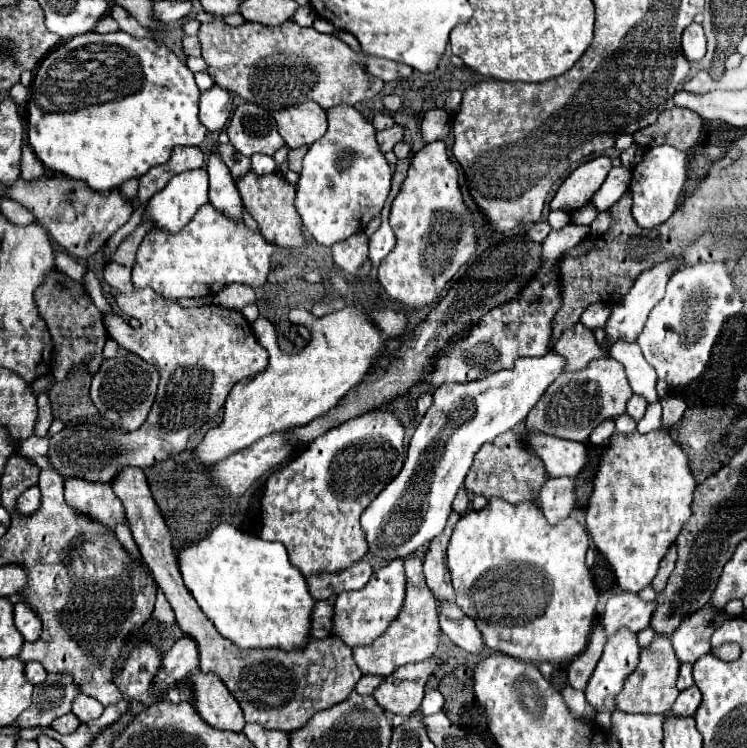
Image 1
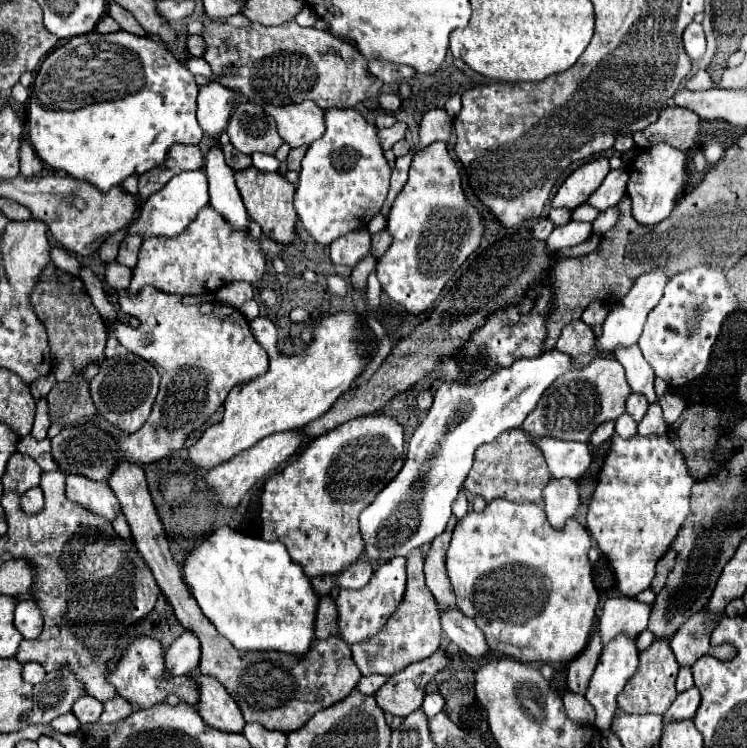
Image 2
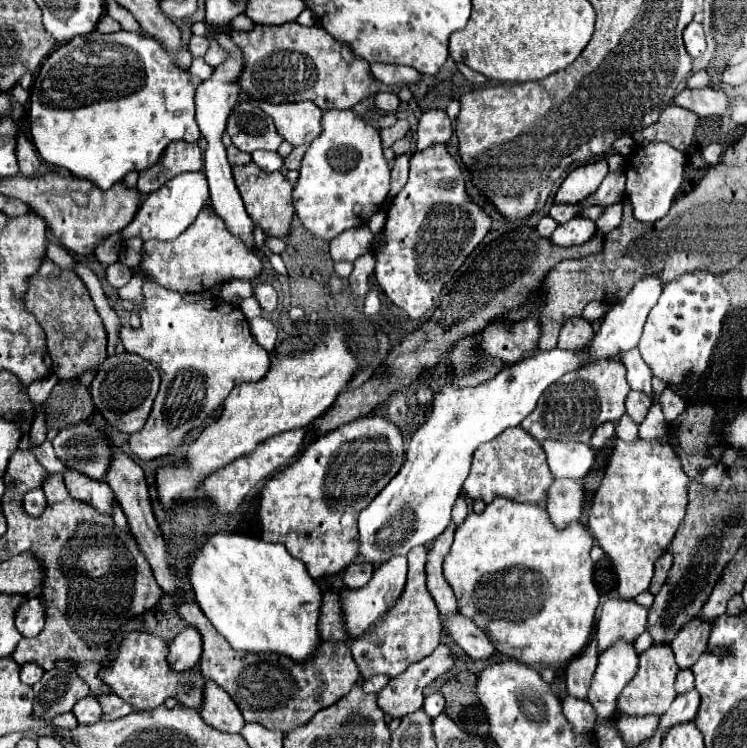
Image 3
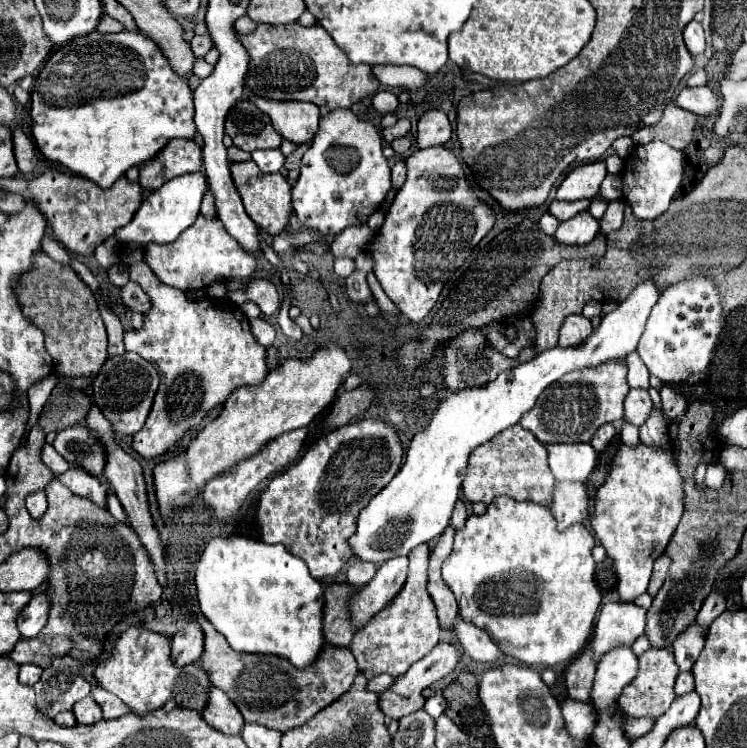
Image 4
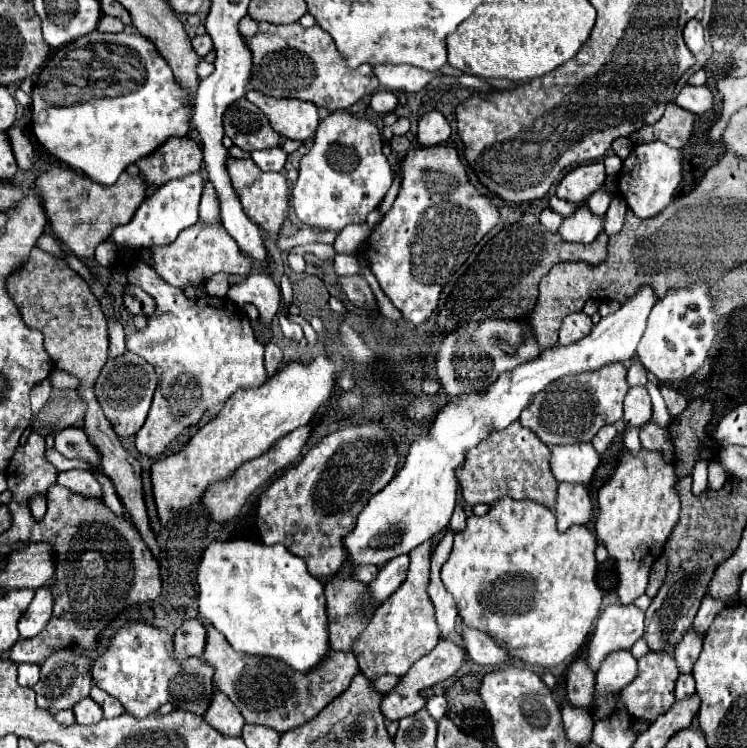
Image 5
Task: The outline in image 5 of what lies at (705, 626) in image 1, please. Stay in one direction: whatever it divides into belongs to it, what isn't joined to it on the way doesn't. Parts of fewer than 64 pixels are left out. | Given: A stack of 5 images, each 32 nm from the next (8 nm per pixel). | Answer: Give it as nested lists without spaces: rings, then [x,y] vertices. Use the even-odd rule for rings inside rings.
[[[688,630],[688,634],[676,644],[676,652],[674,652],[678,670],[682,674],[692,672],[692,666],[694,666],[694,662],[698,658],[700,650],[702,650],[702,638],[696,638],[696,634],[692,634],[692,630]]]

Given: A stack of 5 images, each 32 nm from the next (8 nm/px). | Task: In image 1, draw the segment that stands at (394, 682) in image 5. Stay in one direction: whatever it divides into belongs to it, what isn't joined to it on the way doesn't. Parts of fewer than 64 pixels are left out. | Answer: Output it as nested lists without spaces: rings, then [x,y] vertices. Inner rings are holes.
[[[362,676],[362,678],[358,680],[358,684],[356,684],[356,692],[360,692],[362,696],[364,696],[364,694],[372,694],[382,682],[384,682],[382,676]]]

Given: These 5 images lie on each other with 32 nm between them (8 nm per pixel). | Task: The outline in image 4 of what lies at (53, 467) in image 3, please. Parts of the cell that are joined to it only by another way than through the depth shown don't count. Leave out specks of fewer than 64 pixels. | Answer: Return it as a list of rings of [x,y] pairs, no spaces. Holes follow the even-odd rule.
[[[44,444],[44,448],[42,448],[42,460],[44,460],[46,466],[52,468],[54,474],[62,474],[62,472],[66,472],[68,468],[74,468],[74,464],[66,462],[66,460],[54,450],[54,446],[50,446],[50,444]]]

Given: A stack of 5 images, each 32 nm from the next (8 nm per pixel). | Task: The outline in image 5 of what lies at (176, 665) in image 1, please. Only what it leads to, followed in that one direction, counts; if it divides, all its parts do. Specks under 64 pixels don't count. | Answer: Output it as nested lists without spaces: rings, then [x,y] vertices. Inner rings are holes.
[[[200,616],[188,618],[182,622],[182,626],[174,634],[174,650],[176,656],[188,658],[188,656],[200,656],[206,646],[206,628],[204,620]]]

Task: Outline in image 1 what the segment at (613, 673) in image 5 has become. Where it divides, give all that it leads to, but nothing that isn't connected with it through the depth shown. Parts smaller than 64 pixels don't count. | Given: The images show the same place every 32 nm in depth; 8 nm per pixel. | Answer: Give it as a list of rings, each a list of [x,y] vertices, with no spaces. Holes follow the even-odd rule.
[[[620,630],[616,632],[604,646],[604,652],[602,652],[602,658],[586,686],[586,700],[596,708],[596,724],[604,730],[610,730],[610,718],[612,718],[612,712],[616,710],[616,694],[620,694],[626,678],[636,670],[636,664],[638,664],[638,654],[640,654],[640,648],[638,648],[638,642],[636,642],[636,634],[630,634],[628,630]]]

